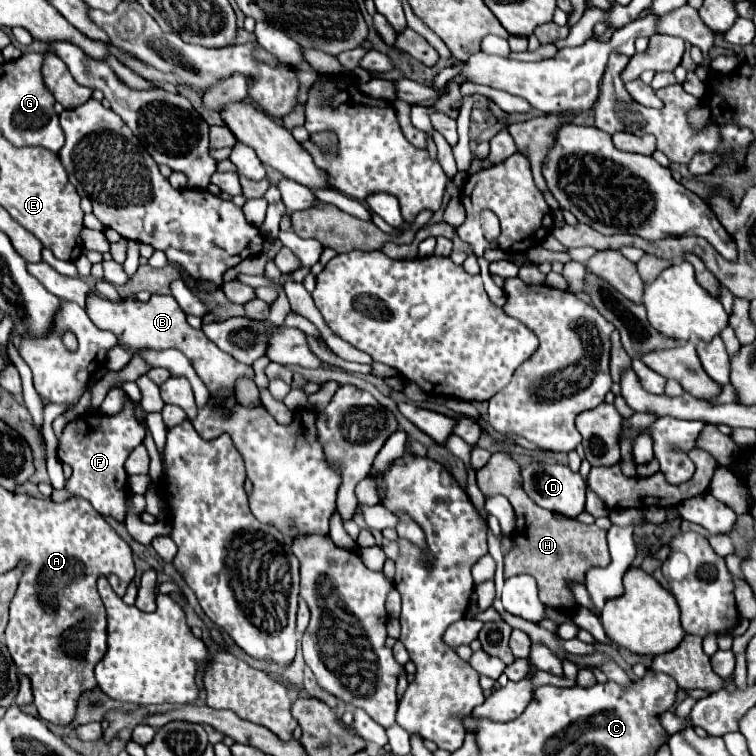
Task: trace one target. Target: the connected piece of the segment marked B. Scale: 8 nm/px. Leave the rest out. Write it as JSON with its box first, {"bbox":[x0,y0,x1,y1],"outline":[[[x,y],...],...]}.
{"bbox":[86,292,254,394],"outline":[[[90,292],[86,298],[86,312],[98,328],[114,332],[114,336],[118,338],[118,346],[126,350],[132,350],[132,348],[140,348],[140,350],[148,348],[158,352],[168,348],[180,350],[192,362],[196,374],[202,378],[210,394],[220,394],[222,390],[232,392],[236,388],[236,380],[254,378],[252,366],[246,366],[234,360],[230,354],[222,352],[214,342],[210,342],[202,330],[192,328],[186,320],[186,314],[178,306],[178,302],[174,302],[172,296],[152,296],[148,302],[122,300],[116,304]]]}

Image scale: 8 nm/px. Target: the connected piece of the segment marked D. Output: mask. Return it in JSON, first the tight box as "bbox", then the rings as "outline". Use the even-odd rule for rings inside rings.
{"bbox":[522,462,586,518],"outline":[[[530,462],[528,466],[522,466],[522,486],[526,494],[542,508],[562,512],[570,518],[578,516],[584,510],[584,498],[586,498],[586,482],[578,472],[572,472],[564,464],[548,464],[548,462]]]}

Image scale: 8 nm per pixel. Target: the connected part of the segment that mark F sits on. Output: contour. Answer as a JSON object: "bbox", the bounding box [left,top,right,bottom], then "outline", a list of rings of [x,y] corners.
{"bbox":[58,402,144,520],"outline":[[[132,402],[126,404],[126,410],[122,414],[116,414],[114,418],[106,418],[106,414],[88,414],[76,422],[68,422],[64,428],[64,434],[60,436],[60,446],[58,446],[58,458],[64,464],[72,466],[72,476],[68,478],[68,492],[72,496],[88,500],[102,516],[114,516],[116,520],[126,518],[126,470],[124,462],[130,456],[130,452],[142,444],[144,440],[144,428],[136,422]]]}

